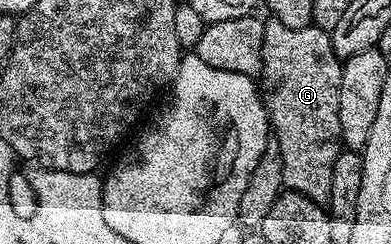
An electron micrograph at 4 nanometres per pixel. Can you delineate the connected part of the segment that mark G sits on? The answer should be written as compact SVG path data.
M269 18L264 24L260 75L268 122L282 157L285 188L315 203L327 204L334 161L342 150L338 121L342 60L334 53L331 34L315 25L288 29L279 20Z

